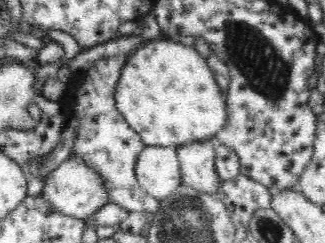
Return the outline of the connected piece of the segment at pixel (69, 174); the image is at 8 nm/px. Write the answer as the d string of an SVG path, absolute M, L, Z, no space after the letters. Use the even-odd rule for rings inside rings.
M71 157L65 163L60 164L44 182L45 187L40 196L48 202L54 212L60 212L65 216L85 219L110 202L109 193L105 191L101 175L93 171L91 167L81 163L77 157Z

